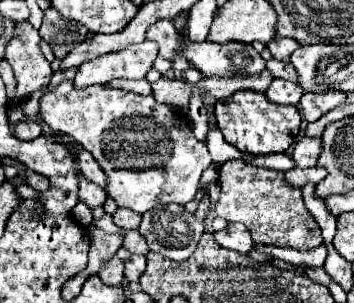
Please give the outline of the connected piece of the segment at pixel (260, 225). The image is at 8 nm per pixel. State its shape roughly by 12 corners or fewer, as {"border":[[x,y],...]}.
{"border":[[218,167],[218,217],[308,251],[322,231],[280,171]]}

